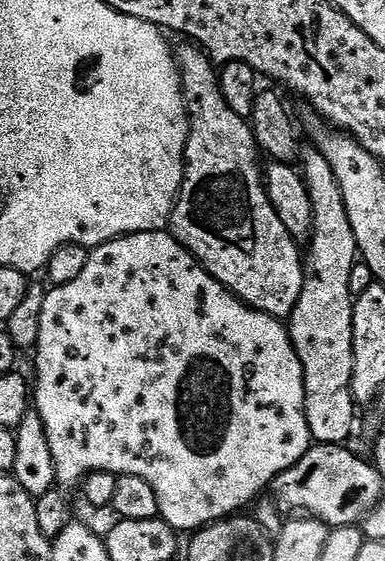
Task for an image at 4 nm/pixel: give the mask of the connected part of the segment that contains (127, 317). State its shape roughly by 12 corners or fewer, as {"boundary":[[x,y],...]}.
{"boundary":[[166,230],[47,289],[57,485],[173,530],[311,453],[289,329]]}

